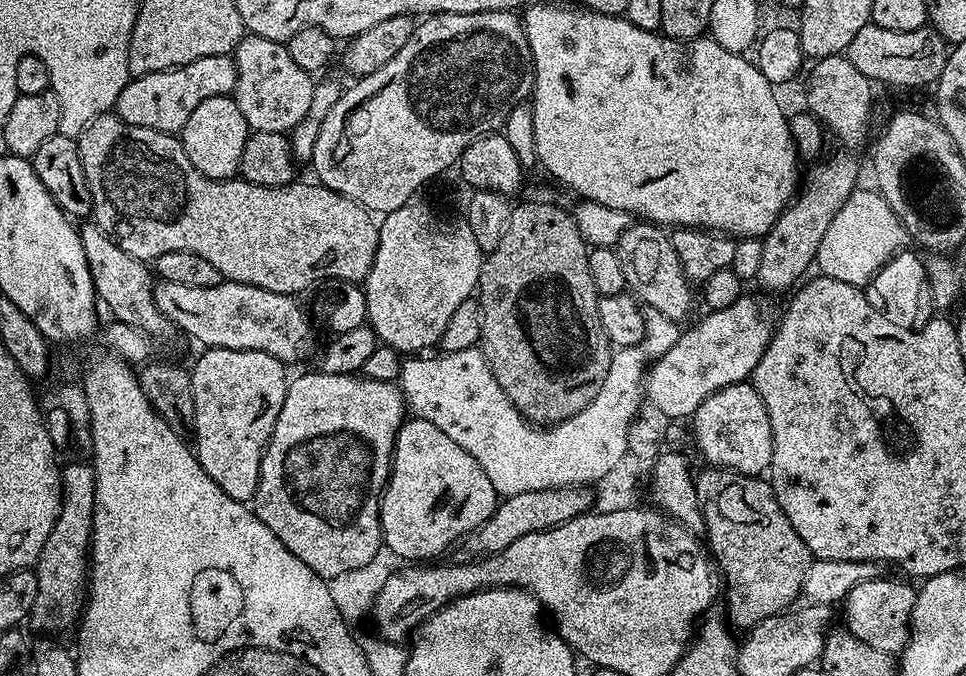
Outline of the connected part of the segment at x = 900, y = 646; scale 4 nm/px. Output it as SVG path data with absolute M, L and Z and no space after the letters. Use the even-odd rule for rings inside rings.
M881 578L860 582L842 601L845 620L843 623L848 631L854 634L854 638L866 642L866 646L874 646L874 650L899 654L908 644L908 635L912 633L912 611L917 589L903 584L908 583L903 579L900 580Z

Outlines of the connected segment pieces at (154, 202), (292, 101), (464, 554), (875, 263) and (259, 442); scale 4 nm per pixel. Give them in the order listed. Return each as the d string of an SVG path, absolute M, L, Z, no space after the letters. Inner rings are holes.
M105 114L94 118L94 122L90 122L90 126L86 126L86 130L82 130L82 134L76 140L76 146L82 164L82 173L85 174L86 186L89 187L90 198L92 199L91 219L115 244L122 246L122 250L126 250L126 254L130 254L139 260L155 262L162 254L193 252L198 254L198 258L206 258L206 262L210 262L210 266L214 266L214 270L218 270L218 274L225 281L233 284L253 284L262 292L279 292L281 294L293 294L292 292L300 292L303 288L308 287L311 289L317 282L325 280L363 281L374 262L374 254L378 250L380 229L373 213L369 212L367 208L363 208L358 202L325 188L319 182L311 182L312 184L293 182L271 188L270 186L252 184L243 178L211 180L206 178L206 174L198 171L194 162L190 162L183 143L173 133L150 130L142 126L130 126L115 114Z
M246 34L236 43L236 91L234 99L242 118L253 132L283 132L288 134L304 119L310 107L313 77L290 58L287 43Z
M577 486L575 488L551 488L550 490L530 490L526 494L514 494L503 497L497 503L494 514L482 522L470 534L455 545L455 563L465 564L475 560L484 560L487 556L498 554L498 550L506 550L522 534L534 534L547 528L558 526L562 522L570 522L570 518L580 516L593 507L592 496L587 487Z
M857 187L856 191L850 194L850 198L842 202L842 210L834 214L834 222L830 222L830 227L826 229L822 243L818 245L818 254L814 261L819 275L838 278L838 282L846 282L855 288L864 288L876 272L905 247L904 240L906 241L905 230L899 218L894 214L894 210L890 210L886 198L880 195L879 191L869 188Z
M209 348L201 353L196 365L190 368L196 407L194 451L202 470L230 498L248 502L256 495L260 463L290 380L284 377L281 357L271 351Z

